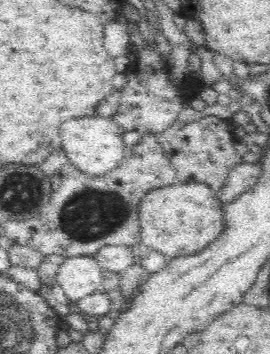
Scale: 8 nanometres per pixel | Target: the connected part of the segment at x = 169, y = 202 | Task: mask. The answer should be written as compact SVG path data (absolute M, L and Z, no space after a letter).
M175 183L150 191L140 201L138 219L141 229L140 244L162 252L166 257L192 255L202 251L221 233L224 204L217 199L218 191L204 183Z

